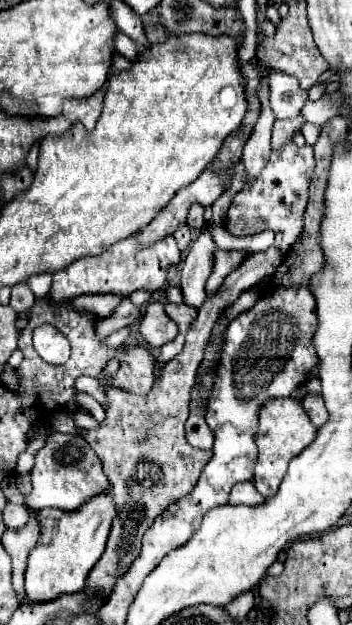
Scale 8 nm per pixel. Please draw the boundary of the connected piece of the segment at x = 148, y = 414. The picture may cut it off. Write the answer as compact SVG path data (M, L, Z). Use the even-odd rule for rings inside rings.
M270 246L264 252L250 254L244 260L244 264L226 278L226 290L222 286L212 298L206 298L198 318L192 322L186 334L184 350L164 366L162 378L152 386L152 390L146 396L126 394L124 390L114 388L106 392L110 402L106 408L106 420L100 424L98 430L88 430L88 434L84 434L84 440L102 458L104 472L110 478L110 482L120 484L112 488L116 518L110 528L106 550L88 576L88 588L102 588L108 596L114 588L114 582L128 570L132 560L140 554L142 536L152 526L154 518L162 514L162 510L166 510L170 502L186 496L198 482L198 476L206 462L212 458L213 452L192 448L186 442L184 434L196 368L202 362L206 344L210 340L210 332L220 312L226 306L234 304L244 290L252 290L264 276L272 276L280 262L282 250L278 246Z

